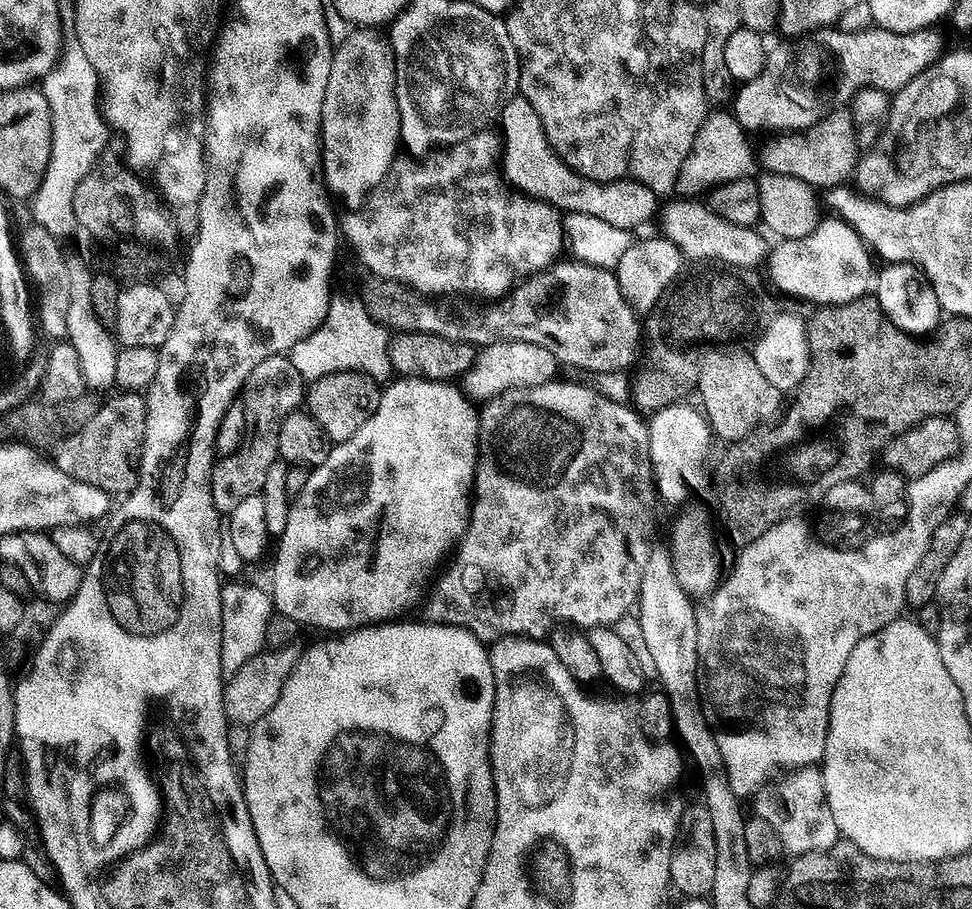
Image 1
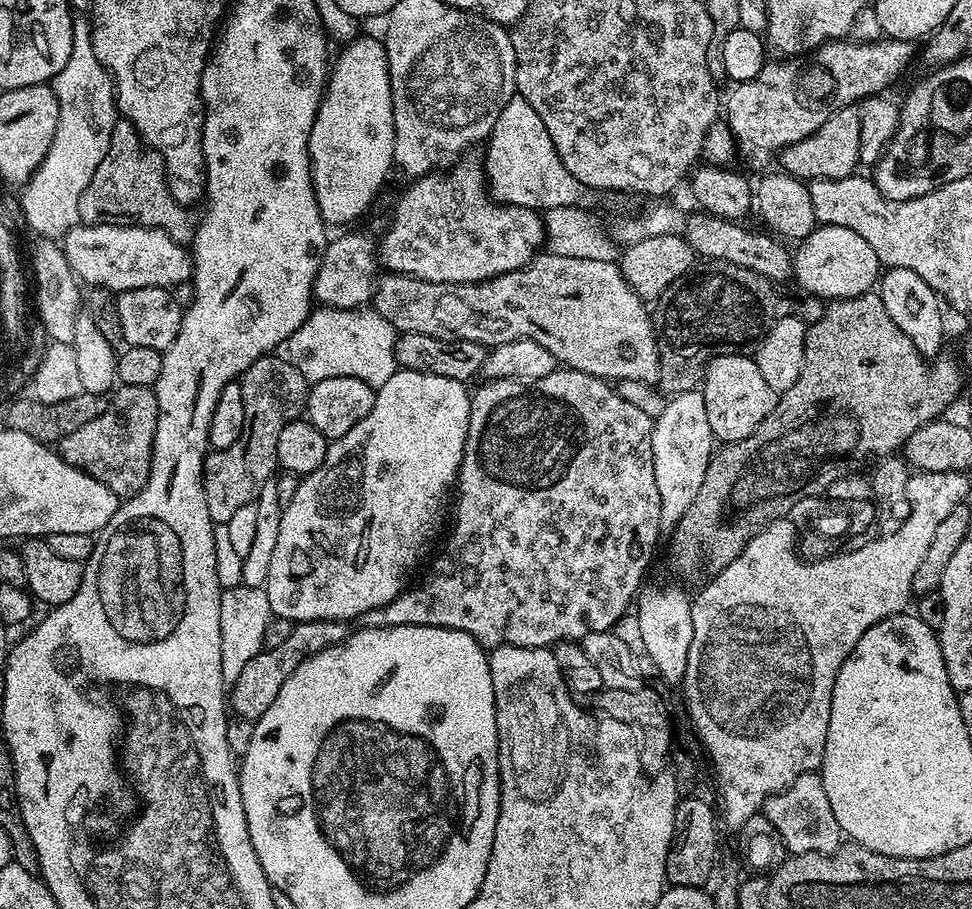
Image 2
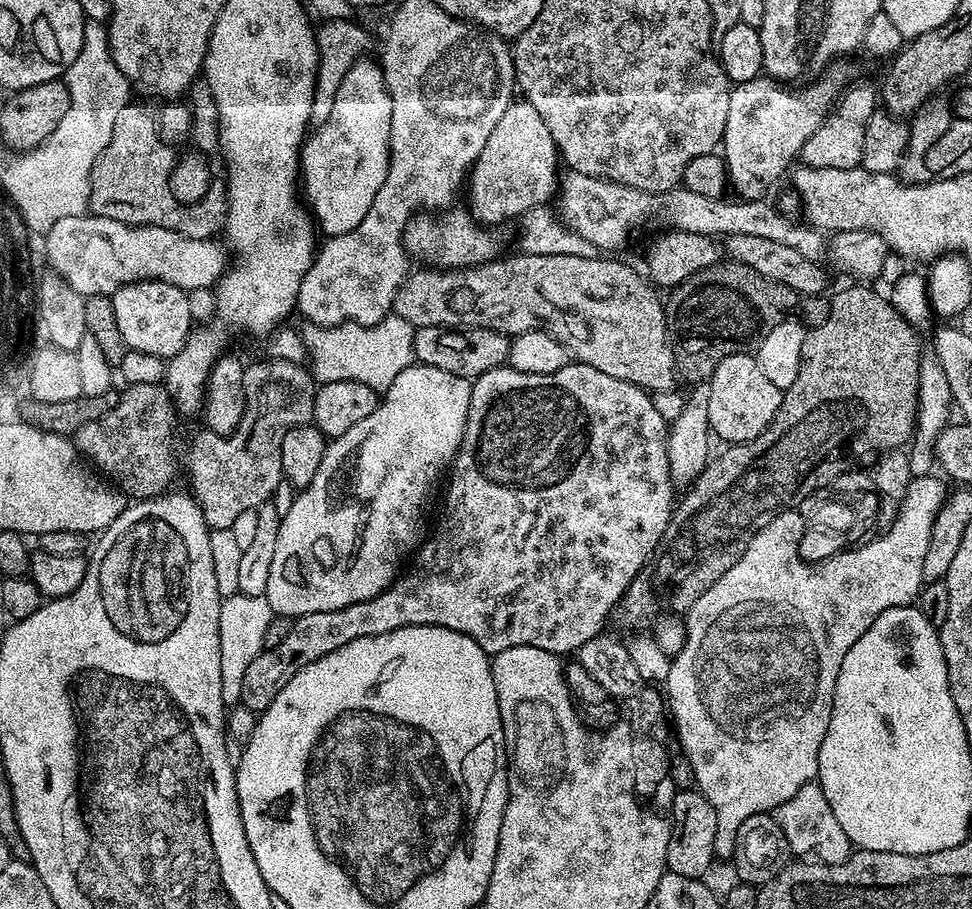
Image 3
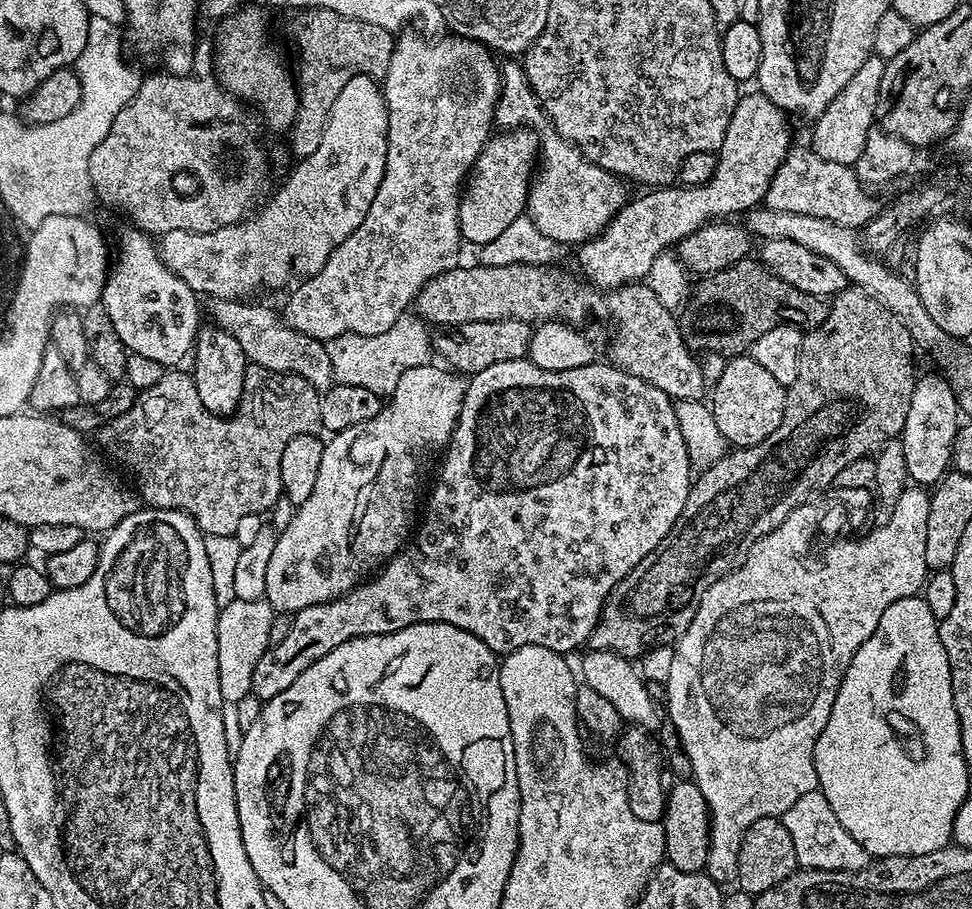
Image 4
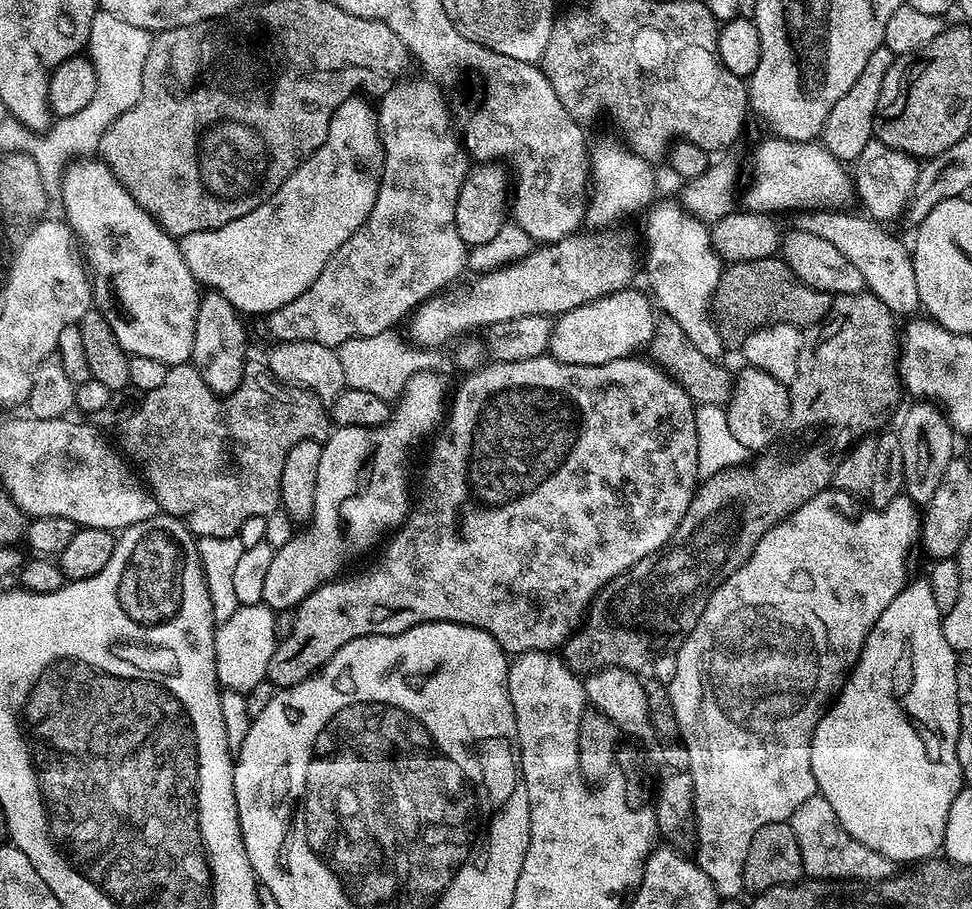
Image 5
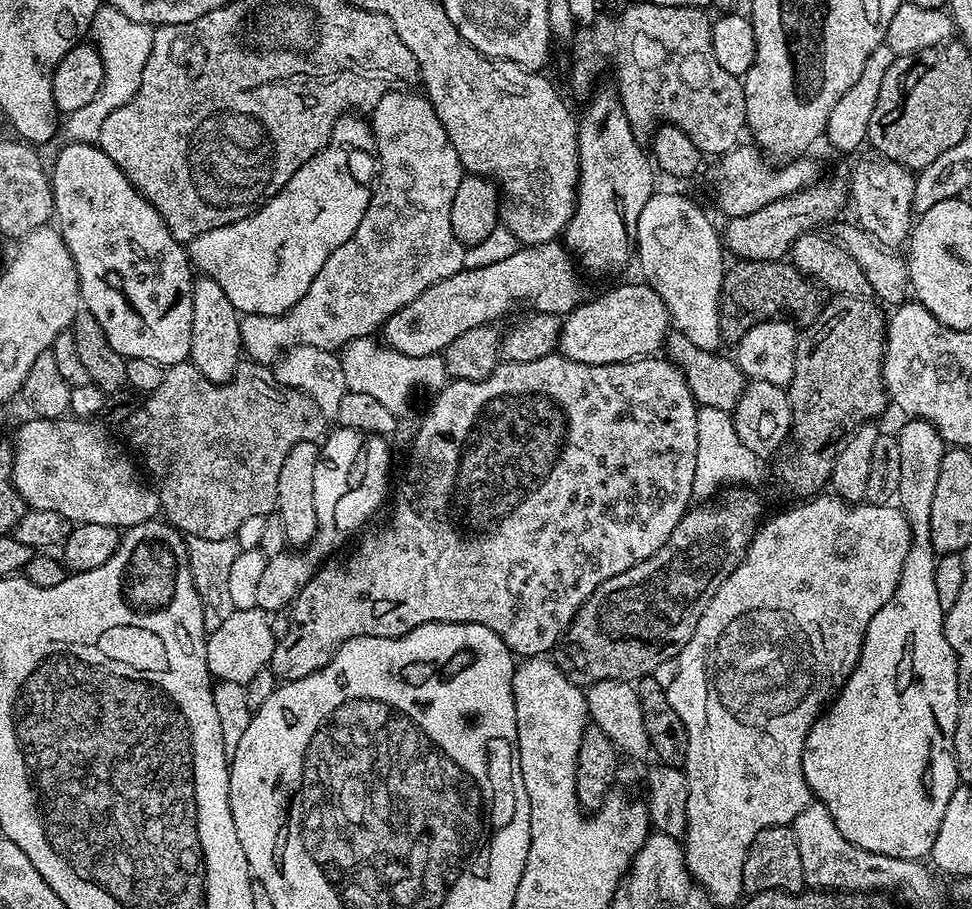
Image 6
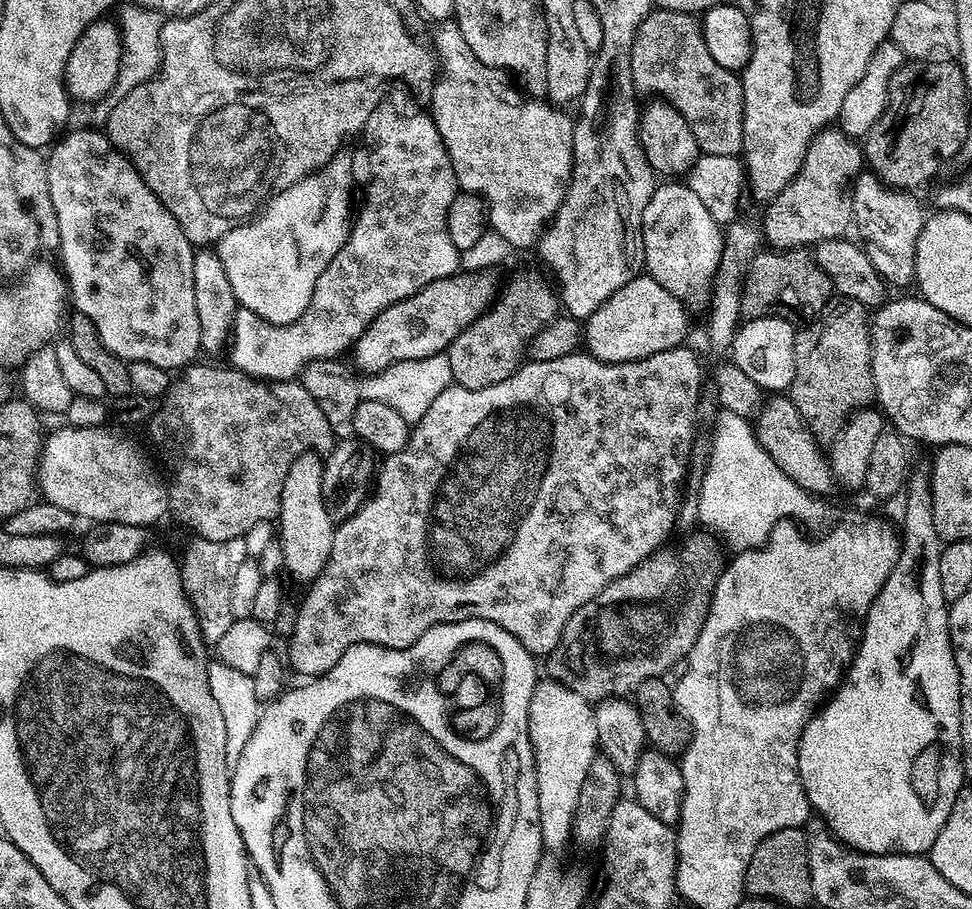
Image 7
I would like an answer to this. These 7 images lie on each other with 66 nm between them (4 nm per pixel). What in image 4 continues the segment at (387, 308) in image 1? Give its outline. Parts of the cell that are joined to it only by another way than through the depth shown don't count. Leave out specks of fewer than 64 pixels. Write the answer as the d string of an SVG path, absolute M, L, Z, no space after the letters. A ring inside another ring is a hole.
M511 264L510 266L475 266L464 268L457 266L448 272L438 274L426 282L426 286L416 295L414 312L421 316L421 321L429 325L455 326L466 322L479 320L526 320L529 322L543 322L546 320L563 320L565 324L573 326L583 325L583 320L591 316L605 316L612 323L616 333L612 336L611 363L616 367L650 382L650 386L658 386L671 396L673 401L704 400L706 383L702 378L701 361L695 360L693 349L688 347L684 336L680 332L679 319L674 312L658 300L658 295L648 287L647 283L623 284L619 288L608 291L601 290L594 284L585 282L579 275L571 276L563 272L560 266L551 264Z

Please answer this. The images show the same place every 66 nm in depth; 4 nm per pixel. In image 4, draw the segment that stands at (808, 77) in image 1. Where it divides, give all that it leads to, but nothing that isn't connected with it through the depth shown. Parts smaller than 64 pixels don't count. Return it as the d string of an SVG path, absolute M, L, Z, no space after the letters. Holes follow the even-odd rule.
M760 91L741 95L738 106L734 108L734 118L726 128L726 138L722 138L722 146L716 157L716 170L704 184L690 184L687 186L665 186L645 191L645 196L629 199L624 208L618 212L609 224L594 239L585 240L579 245L576 260L580 263L579 271L583 279L589 284L596 285L601 290L619 288L623 284L635 284L647 277L651 264L662 254L667 253L672 246L679 245L694 230L704 224L719 218L732 218L738 212L747 214L750 209L763 205L766 190L770 190L770 182L782 166L786 154L793 143L792 132L788 129L789 117L770 98L766 98Z

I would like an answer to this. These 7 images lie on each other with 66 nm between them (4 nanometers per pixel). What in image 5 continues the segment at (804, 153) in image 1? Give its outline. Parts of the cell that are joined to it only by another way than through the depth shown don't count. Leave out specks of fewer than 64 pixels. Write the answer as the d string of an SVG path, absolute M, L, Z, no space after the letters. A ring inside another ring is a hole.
M881 46L870 54L870 59L866 62L866 67L862 69L862 74L854 81L854 86L834 102L830 114L824 123L822 133L822 143L824 147L834 154L834 158L841 162L855 162L858 154L874 138L872 123L876 117L876 107L878 106L878 94L882 94L882 78L886 78L886 70L890 70L894 57L890 49Z

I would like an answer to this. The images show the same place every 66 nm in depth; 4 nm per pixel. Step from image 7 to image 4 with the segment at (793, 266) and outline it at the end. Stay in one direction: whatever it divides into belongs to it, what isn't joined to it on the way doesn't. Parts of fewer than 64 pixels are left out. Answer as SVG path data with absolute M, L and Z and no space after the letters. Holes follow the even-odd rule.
M749 258L740 260L734 266L730 266L721 272L713 272L705 275L700 285L696 284L691 289L690 295L679 313L680 332L684 341L693 350L708 348L709 353L716 353L727 358L743 356L762 338L762 334L774 330L779 324L795 324L801 330L816 328L822 322L826 322L829 301L822 296L806 294L802 290L794 290L790 282L782 282L778 274L771 272L759 259Z

